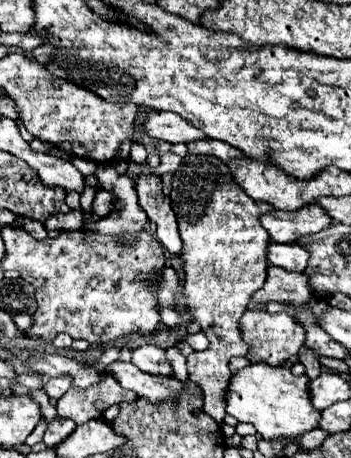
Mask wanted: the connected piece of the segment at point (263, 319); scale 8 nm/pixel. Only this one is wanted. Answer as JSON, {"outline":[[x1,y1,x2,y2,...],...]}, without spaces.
{"outline":[[246,310,244,316,240,318,240,328,242,328,244,340,250,342,250,346,252,346,250,352,246,354,246,358,252,364,266,362,270,366,280,366,288,358,296,356,298,350,304,346,304,340,306,340,306,330,286,312,270,314,266,310]]}

